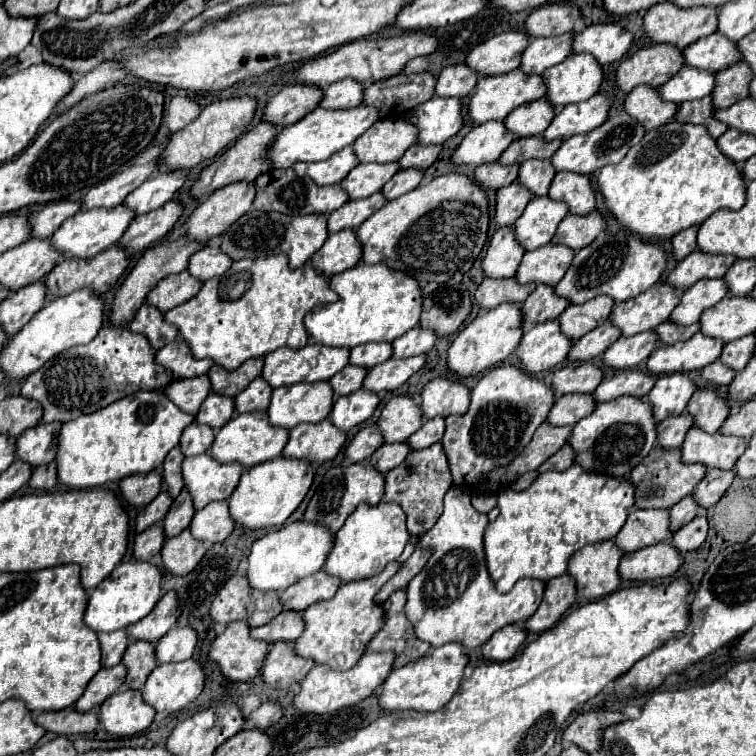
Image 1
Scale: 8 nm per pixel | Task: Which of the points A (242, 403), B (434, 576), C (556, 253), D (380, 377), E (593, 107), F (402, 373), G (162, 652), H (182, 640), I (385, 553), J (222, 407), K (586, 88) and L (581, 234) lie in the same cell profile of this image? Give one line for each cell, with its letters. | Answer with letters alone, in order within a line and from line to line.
A
B
C
D F
E
G H
I
J
K
L

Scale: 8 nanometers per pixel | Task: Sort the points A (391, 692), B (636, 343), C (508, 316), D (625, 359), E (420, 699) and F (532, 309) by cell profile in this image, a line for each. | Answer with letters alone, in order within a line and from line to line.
A E
B D
C
F

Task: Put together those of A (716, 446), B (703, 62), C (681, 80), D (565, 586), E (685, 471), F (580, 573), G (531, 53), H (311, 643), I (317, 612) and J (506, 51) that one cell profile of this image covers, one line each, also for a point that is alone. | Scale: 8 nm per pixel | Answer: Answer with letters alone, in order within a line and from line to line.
A
B
C
D
E
F
G
H I
J

